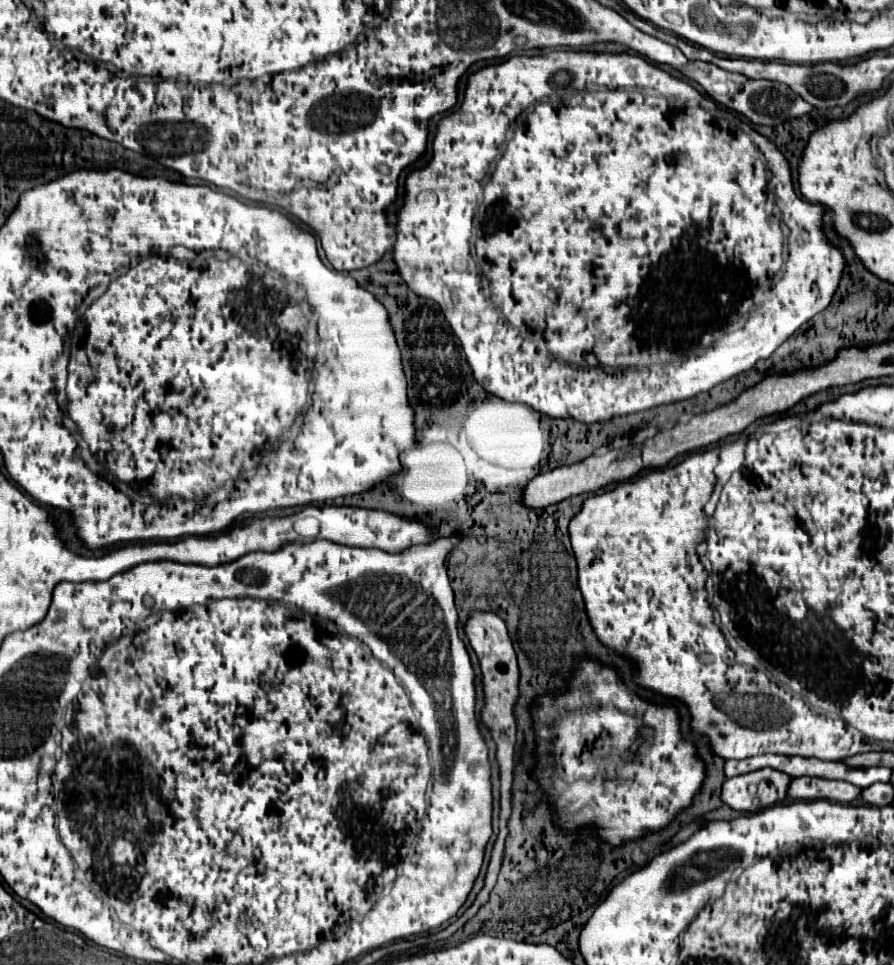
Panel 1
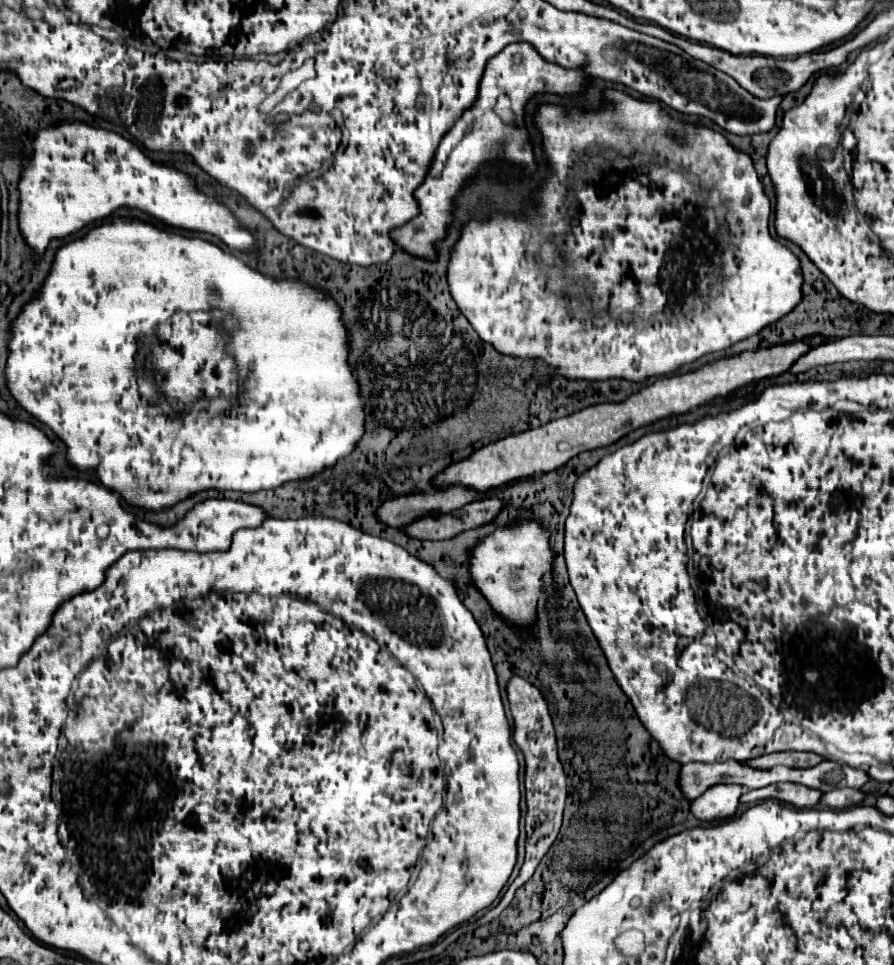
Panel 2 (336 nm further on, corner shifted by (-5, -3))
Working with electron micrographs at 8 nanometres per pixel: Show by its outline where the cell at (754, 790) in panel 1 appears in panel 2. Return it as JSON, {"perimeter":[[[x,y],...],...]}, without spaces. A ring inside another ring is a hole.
{"perimeter":[[[718,784],[718,786],[706,790],[706,794],[702,794],[700,798],[696,798],[692,802],[690,810],[702,822],[730,818],[736,814],[736,810],[740,806],[740,796],[744,792],[746,792],[746,788],[742,788],[738,784]]]}

